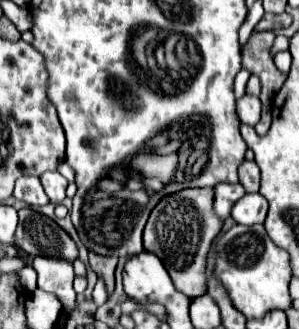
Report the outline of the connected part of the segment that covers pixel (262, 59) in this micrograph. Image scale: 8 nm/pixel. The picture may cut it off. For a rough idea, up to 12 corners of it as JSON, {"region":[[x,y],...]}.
{"region":[[254,31],[241,51],[242,67],[266,79],[278,75],[272,55],[274,31]]}

